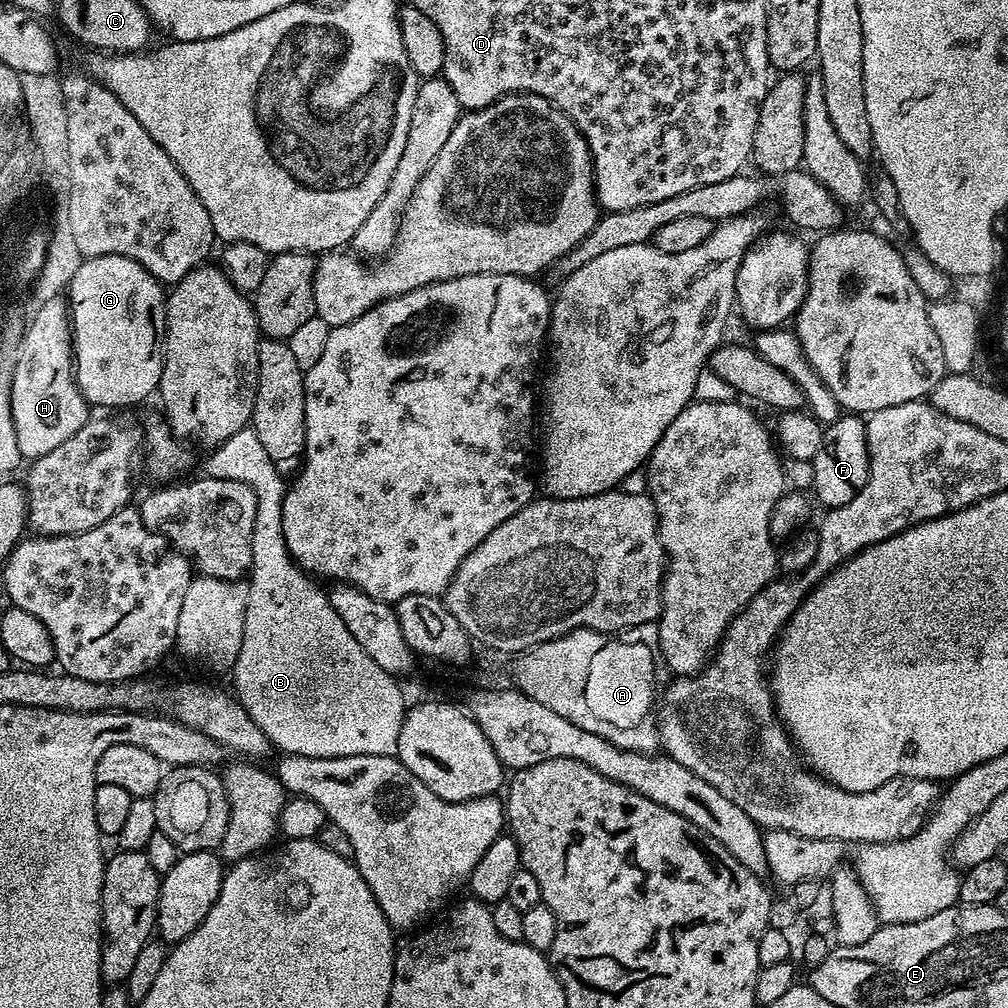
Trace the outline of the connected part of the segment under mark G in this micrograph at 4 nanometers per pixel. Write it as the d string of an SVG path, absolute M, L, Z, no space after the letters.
M125 256L84 258L66 289L70 309L72 354L76 385L89 405L100 408L128 408L140 404L160 386L164 365L164 305L166 288L138 262Z

